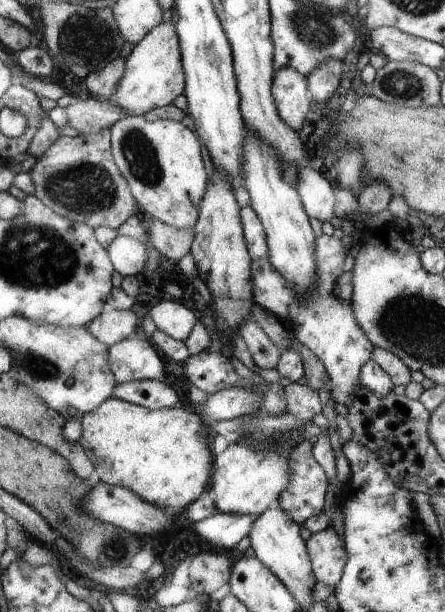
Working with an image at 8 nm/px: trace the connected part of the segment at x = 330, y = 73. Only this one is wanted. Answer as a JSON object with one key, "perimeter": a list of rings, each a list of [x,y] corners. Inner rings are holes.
{"perimeter":[[[332,58],[329,61],[323,61],[322,65],[309,74],[309,89],[315,103],[325,103],[335,94],[343,70],[342,60]]]}

